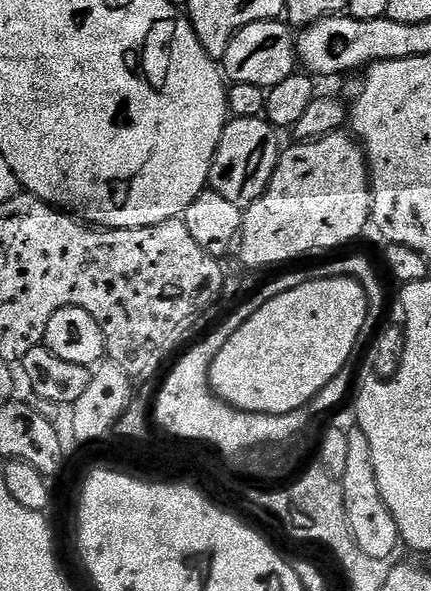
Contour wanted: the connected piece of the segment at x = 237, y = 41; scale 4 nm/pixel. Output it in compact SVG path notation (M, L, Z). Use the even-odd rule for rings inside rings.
M284 21L247 24L227 44L223 59L223 74L230 83L255 84L268 92L275 84L287 80L298 69L299 55L294 31Z

